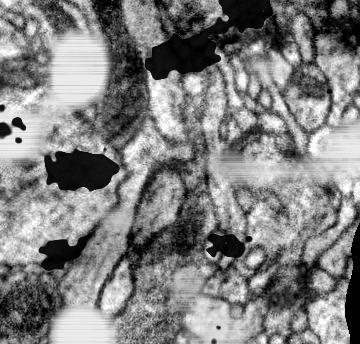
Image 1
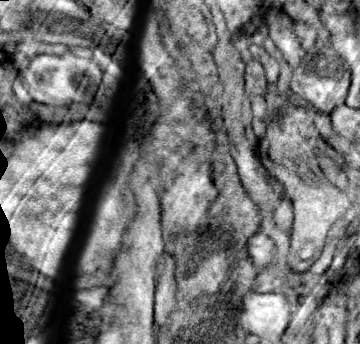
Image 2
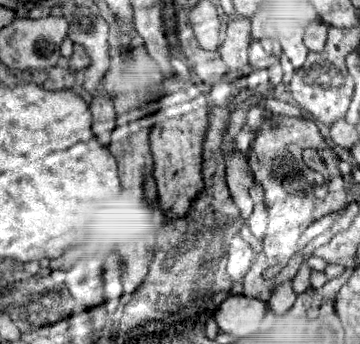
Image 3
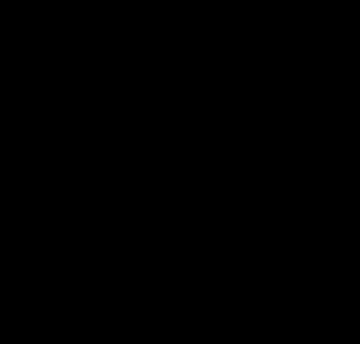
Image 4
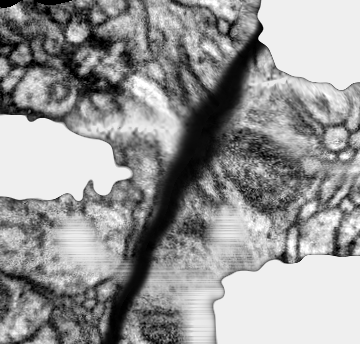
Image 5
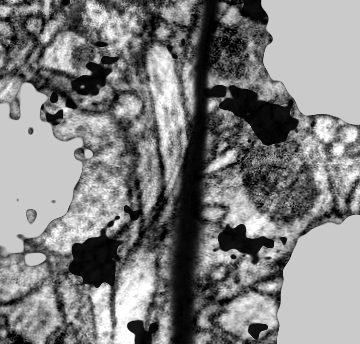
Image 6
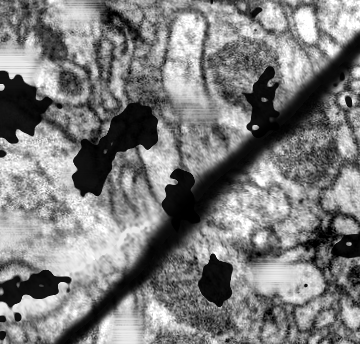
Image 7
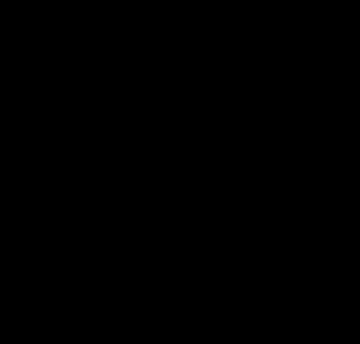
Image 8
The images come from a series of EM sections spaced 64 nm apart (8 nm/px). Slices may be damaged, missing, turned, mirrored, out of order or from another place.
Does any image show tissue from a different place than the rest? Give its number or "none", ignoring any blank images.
none

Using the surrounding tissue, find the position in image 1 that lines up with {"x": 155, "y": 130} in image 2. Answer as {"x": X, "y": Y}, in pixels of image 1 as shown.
{"x": 143, "y": 125}

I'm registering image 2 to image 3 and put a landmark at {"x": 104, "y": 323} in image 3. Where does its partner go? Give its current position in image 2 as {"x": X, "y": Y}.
{"x": 141, "y": 338}

